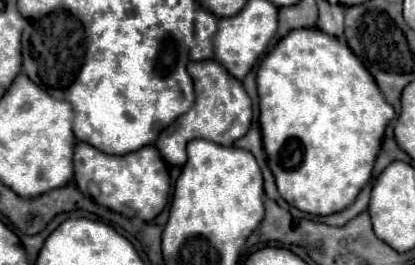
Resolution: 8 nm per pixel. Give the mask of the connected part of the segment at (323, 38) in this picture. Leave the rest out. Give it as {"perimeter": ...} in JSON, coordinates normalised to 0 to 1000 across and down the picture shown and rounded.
{"perimeter":[[[720,109],[682,140],[619,268],[634,555],[677,743],[745,811],[798,811],[836,789],[889,691],[933,464],[952,419],[928,381],[894,275],[855,223],[836,162],[769,109]]]}

